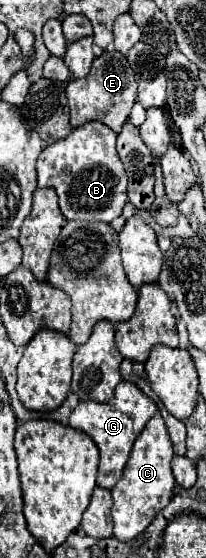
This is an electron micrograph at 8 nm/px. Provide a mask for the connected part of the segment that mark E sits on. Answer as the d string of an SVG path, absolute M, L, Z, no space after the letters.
M104 51L100 57L94 59L92 69L86 77L68 81L66 97L68 97L72 127L84 125L86 121L102 121L112 131L120 133L120 127L128 119L130 109L136 101L136 81L134 81L132 67L128 65L126 57L122 53Z

